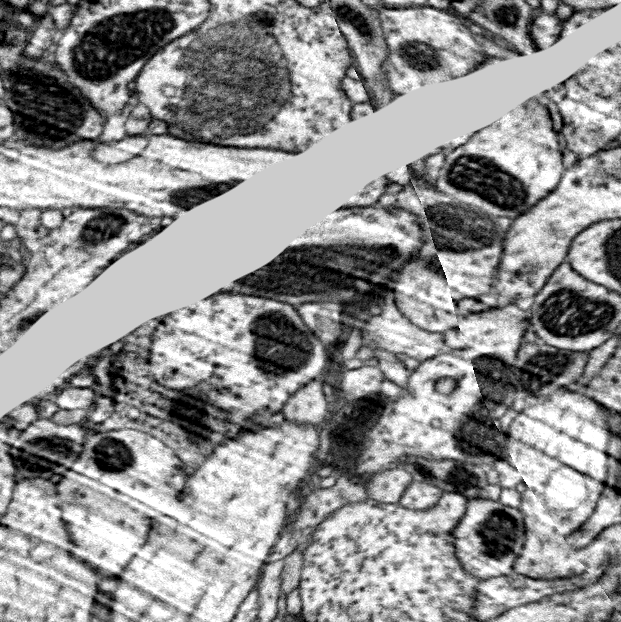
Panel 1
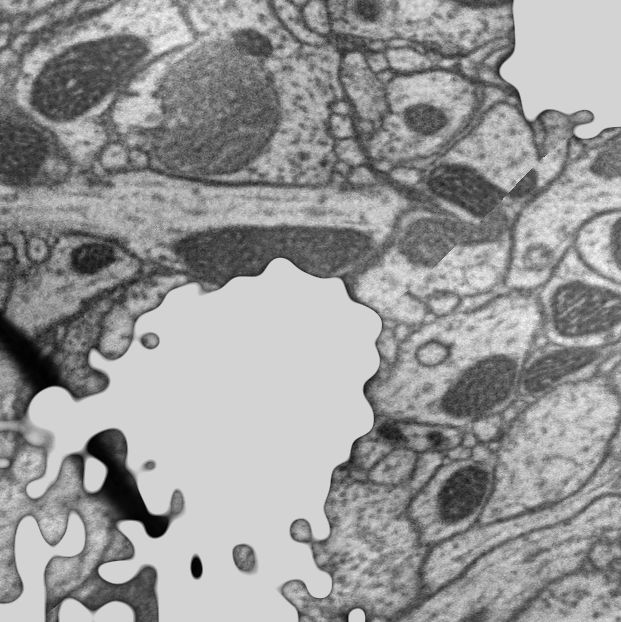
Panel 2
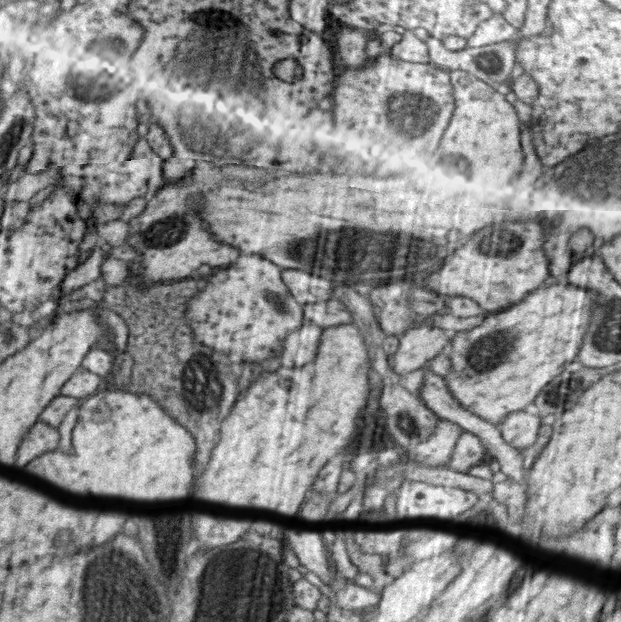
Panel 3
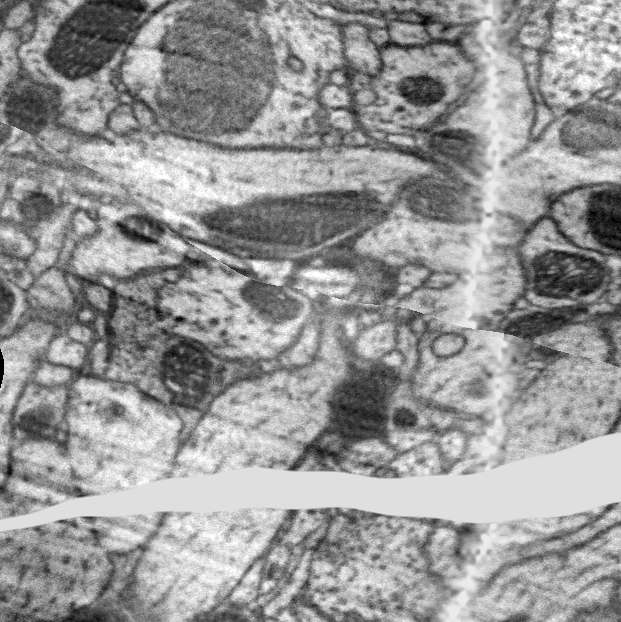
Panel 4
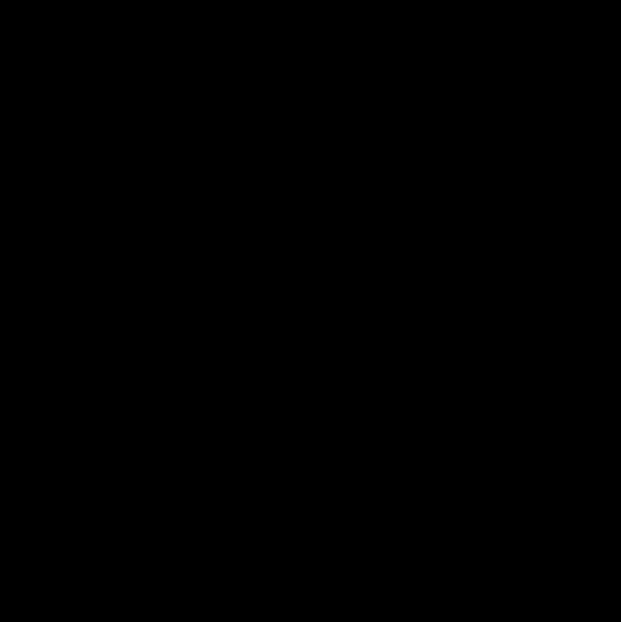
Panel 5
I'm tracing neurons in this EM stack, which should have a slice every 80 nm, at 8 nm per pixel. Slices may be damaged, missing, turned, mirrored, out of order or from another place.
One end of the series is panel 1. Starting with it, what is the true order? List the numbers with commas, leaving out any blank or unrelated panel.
1, 2, 4, 3

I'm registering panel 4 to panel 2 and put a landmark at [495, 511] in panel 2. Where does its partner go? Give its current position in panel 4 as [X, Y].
[513, 533]

